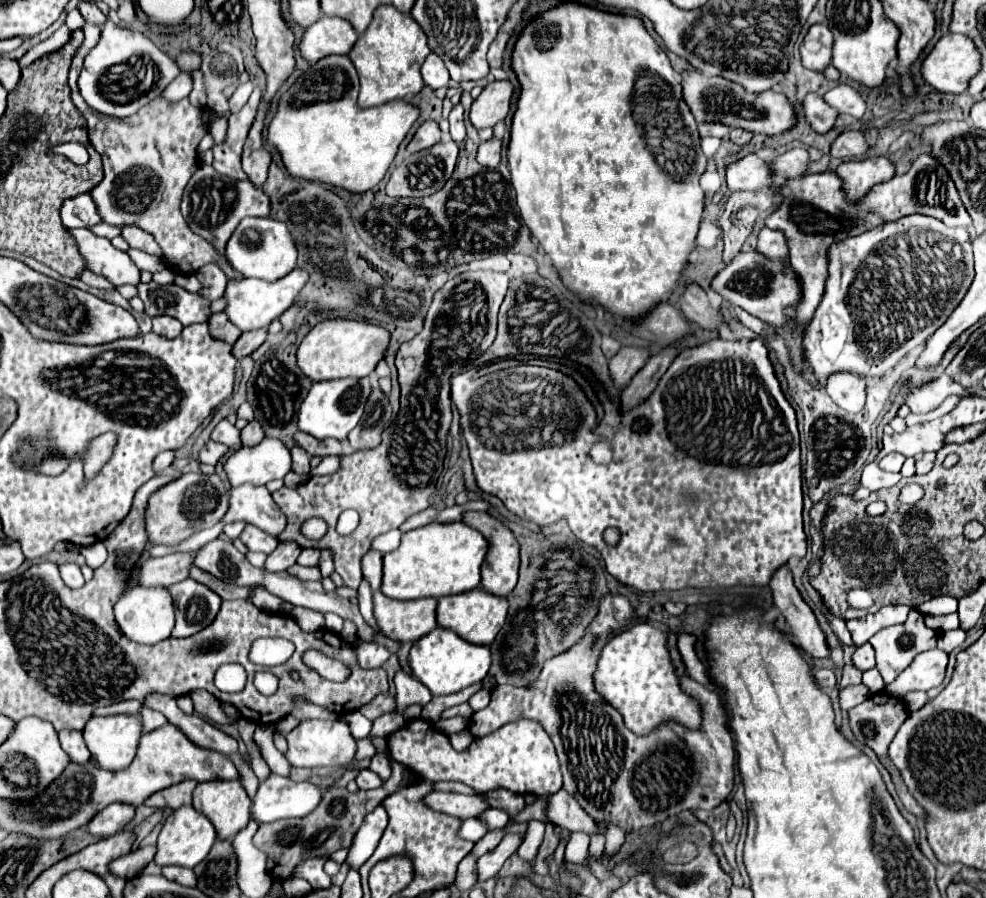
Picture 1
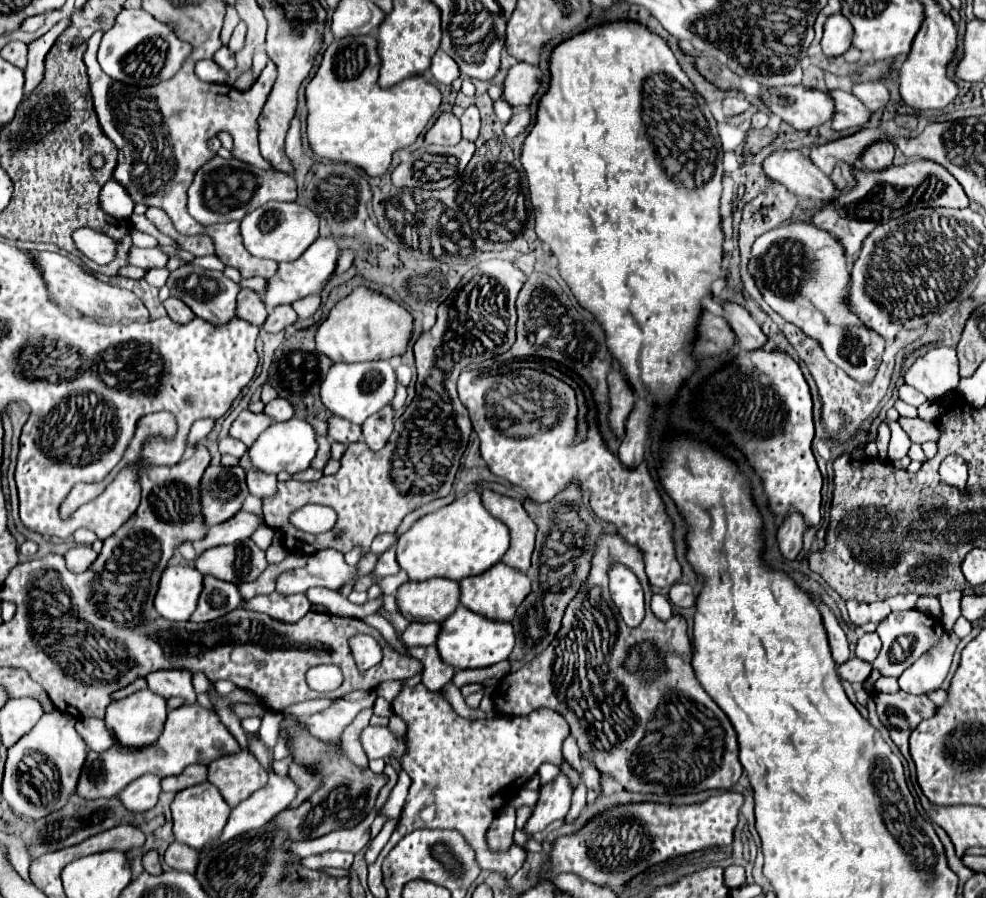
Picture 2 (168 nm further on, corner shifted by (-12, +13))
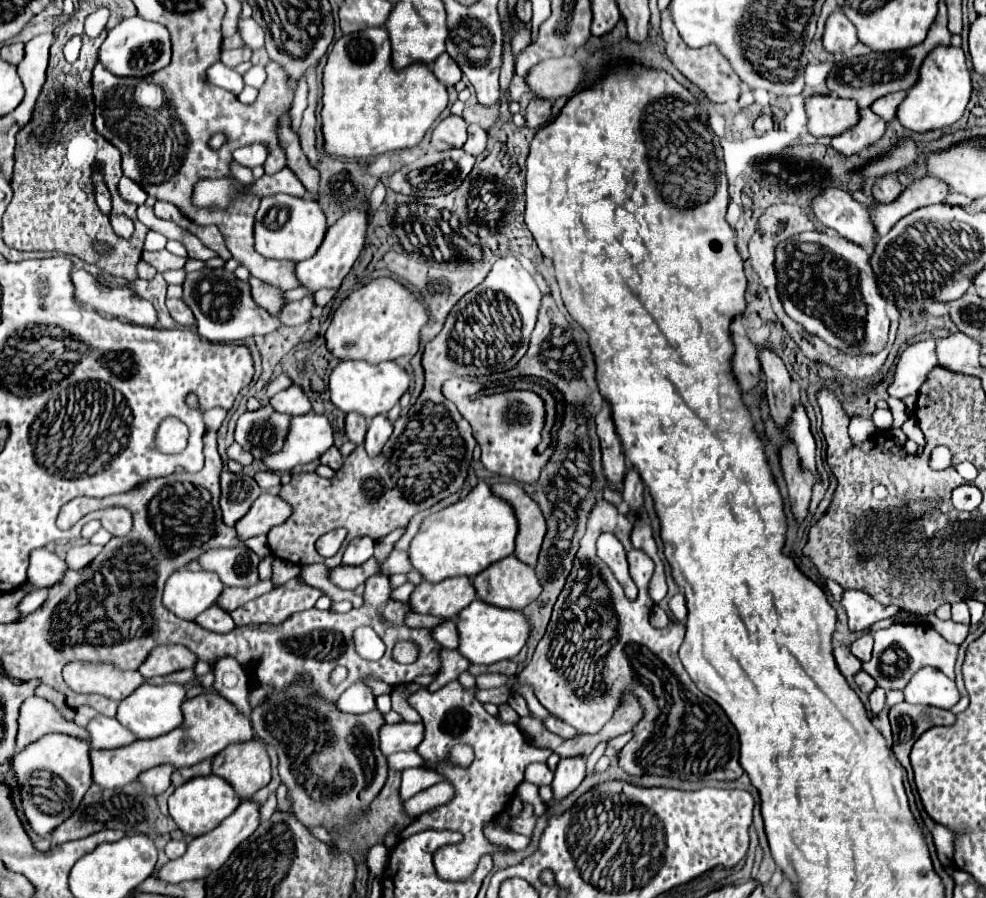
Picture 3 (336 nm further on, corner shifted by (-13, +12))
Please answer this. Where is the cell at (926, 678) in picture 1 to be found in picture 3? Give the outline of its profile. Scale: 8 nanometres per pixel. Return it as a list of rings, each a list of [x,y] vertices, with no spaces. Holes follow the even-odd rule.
[[[921,668],[915,676],[907,682],[905,702],[909,704],[925,704],[949,710],[957,704],[959,692],[951,678],[943,676],[943,672],[935,668]]]

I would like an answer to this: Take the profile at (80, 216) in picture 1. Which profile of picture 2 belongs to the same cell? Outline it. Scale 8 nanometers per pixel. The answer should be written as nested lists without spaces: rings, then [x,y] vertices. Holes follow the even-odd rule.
[[[110,179],[100,191],[100,207],[110,215],[128,219],[134,211],[134,201],[122,183],[116,183],[114,179]]]

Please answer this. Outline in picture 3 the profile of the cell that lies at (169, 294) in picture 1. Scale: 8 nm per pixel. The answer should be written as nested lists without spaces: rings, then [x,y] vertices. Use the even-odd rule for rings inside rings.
[[[201,268],[189,272],[183,282],[183,302],[193,310],[197,332],[211,342],[237,342],[257,334],[269,334],[281,326],[277,316],[259,308],[249,294],[249,282],[241,282],[223,268]]]

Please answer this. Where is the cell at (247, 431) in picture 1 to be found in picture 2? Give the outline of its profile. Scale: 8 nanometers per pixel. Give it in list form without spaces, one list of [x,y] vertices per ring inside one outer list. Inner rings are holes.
[[[276,397],[264,407],[264,413],[270,415],[274,421],[288,421],[288,419],[292,419],[296,415],[296,409],[290,405],[288,399]]]

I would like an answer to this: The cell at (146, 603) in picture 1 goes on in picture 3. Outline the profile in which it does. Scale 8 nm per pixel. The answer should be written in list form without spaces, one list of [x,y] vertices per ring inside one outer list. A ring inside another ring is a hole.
[[[183,568],[169,576],[165,584],[163,604],[177,618],[195,620],[219,598],[221,592],[223,584],[213,572],[191,572]]]

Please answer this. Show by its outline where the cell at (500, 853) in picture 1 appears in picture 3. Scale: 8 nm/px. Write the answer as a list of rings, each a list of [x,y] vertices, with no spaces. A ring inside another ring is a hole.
[[[565,758],[559,762],[555,770],[555,778],[551,782],[553,788],[553,800],[563,800],[569,796],[581,780],[585,778],[585,758]]]

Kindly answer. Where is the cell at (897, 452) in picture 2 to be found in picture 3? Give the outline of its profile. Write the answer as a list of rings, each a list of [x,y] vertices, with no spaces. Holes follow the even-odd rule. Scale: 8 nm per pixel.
[[[877,408],[877,410],[873,412],[873,424],[875,424],[879,430],[889,432],[889,428],[893,426],[893,416],[891,416],[891,412]]]

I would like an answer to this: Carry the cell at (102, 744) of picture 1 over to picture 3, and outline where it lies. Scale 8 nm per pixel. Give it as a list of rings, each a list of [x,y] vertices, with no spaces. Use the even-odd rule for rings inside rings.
[[[143,684],[139,686],[131,696],[119,702],[117,708],[117,720],[129,728],[137,738],[157,738],[171,730],[175,730],[183,722],[181,704],[185,700],[185,688],[179,684]]]

